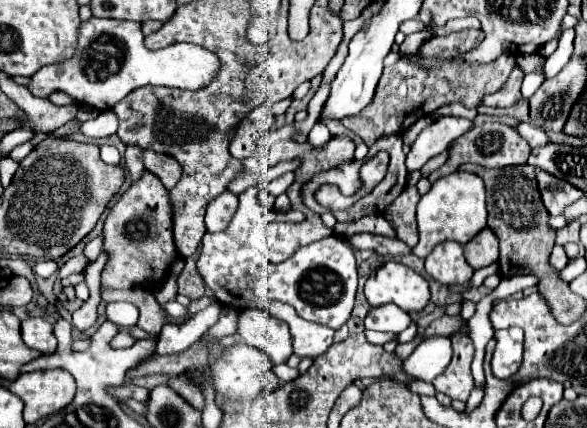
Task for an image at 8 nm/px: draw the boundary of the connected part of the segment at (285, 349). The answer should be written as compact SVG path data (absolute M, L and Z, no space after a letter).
M243 309L239 313L237 333L247 345L265 351L275 365L285 363L293 353L287 323L275 319L265 309Z

